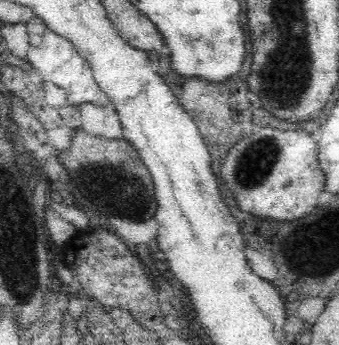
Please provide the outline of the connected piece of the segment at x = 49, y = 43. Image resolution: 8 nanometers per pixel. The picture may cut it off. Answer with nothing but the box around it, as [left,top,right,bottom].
[26,16,111,108]

